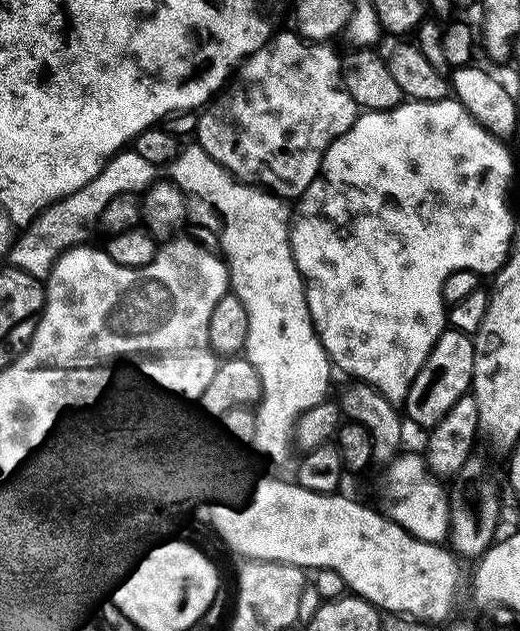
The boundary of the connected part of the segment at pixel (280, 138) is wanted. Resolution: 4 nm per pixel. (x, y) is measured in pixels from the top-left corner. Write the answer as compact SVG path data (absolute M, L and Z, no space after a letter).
M277 32L268 44L258 51L254 51L240 64L235 76L229 80L221 92L212 98L207 108L199 114L194 141L195 144L202 147L202 151L206 151L206 155L210 155L210 159L217 161L237 181L242 181L246 185L263 187L285 199L299 199L303 197L304 192L310 187L310 183L314 183L314 179L320 174L322 159L326 155L330 143L334 143L334 139L338 139L343 133L350 131L350 127L355 123L358 116L358 106L355 99L350 95L350 91L344 85L346 61L345 58L340 58L339 51L334 47L335 44L326 41L308 41L305 37L301 37L299 32L291 32Z

